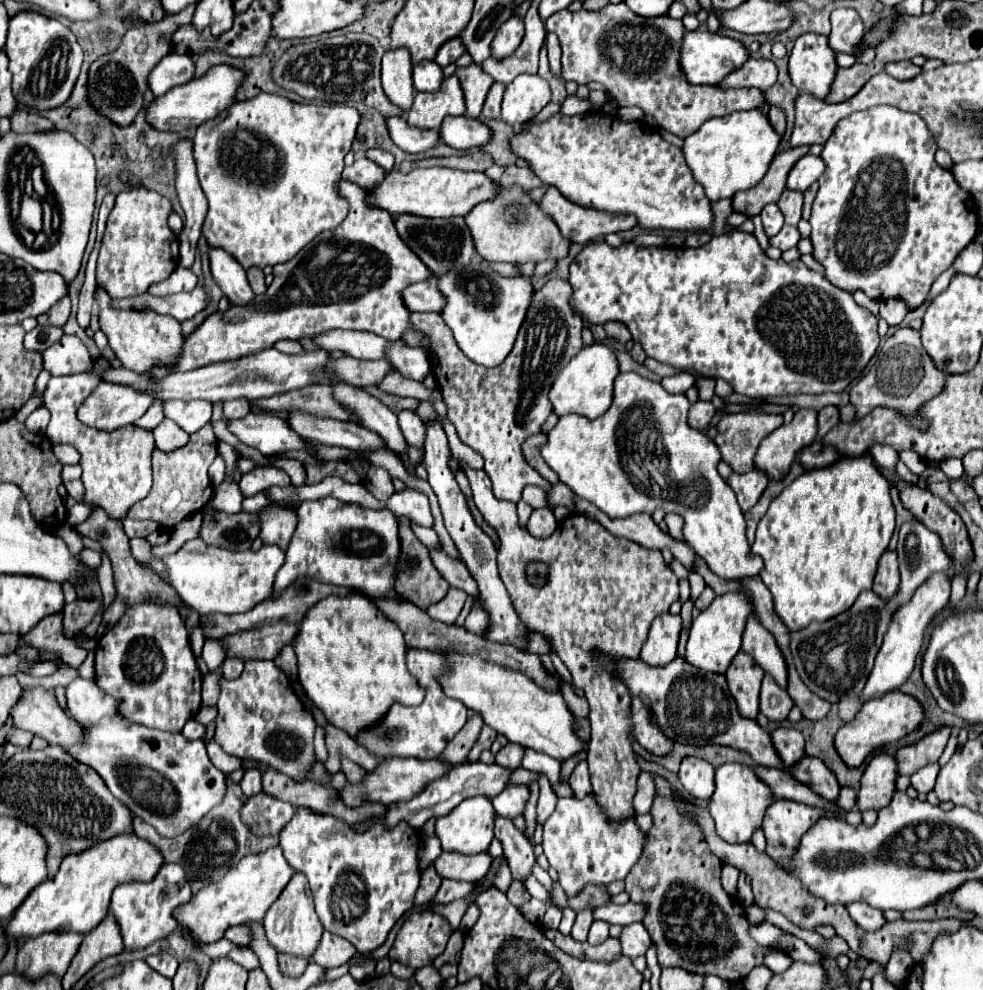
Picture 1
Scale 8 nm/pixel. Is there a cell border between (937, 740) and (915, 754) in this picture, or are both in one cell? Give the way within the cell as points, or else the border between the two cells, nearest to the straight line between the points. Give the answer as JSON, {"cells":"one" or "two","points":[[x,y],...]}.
{"cells":"one","points":[[925,746]]}

